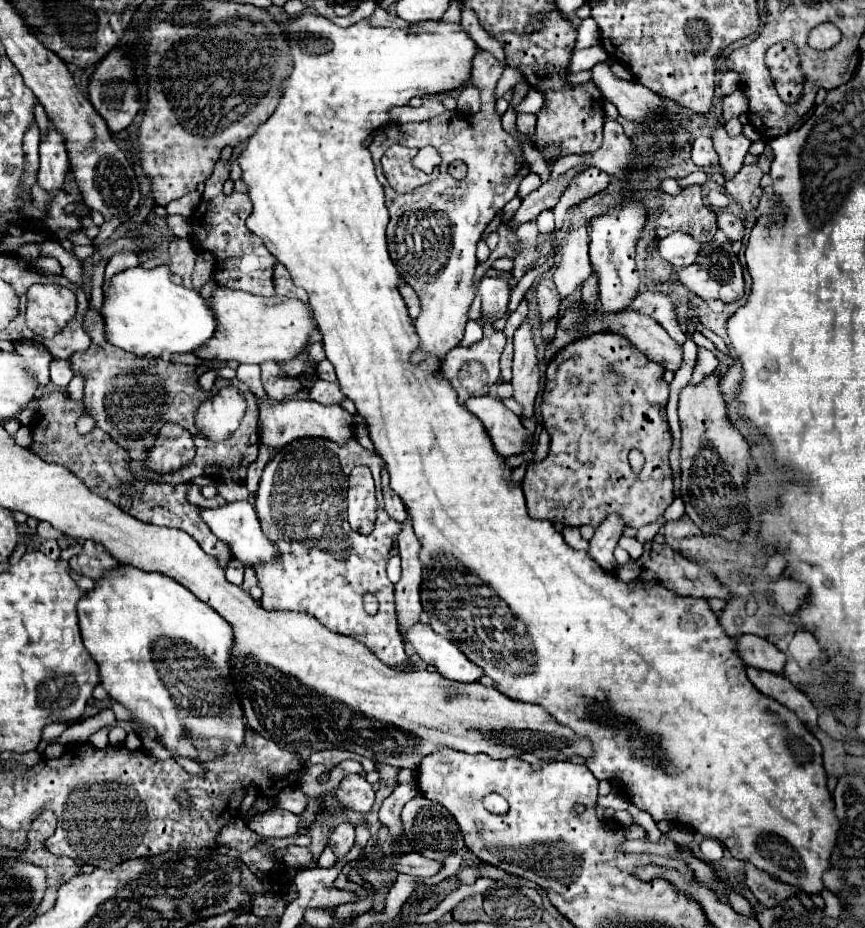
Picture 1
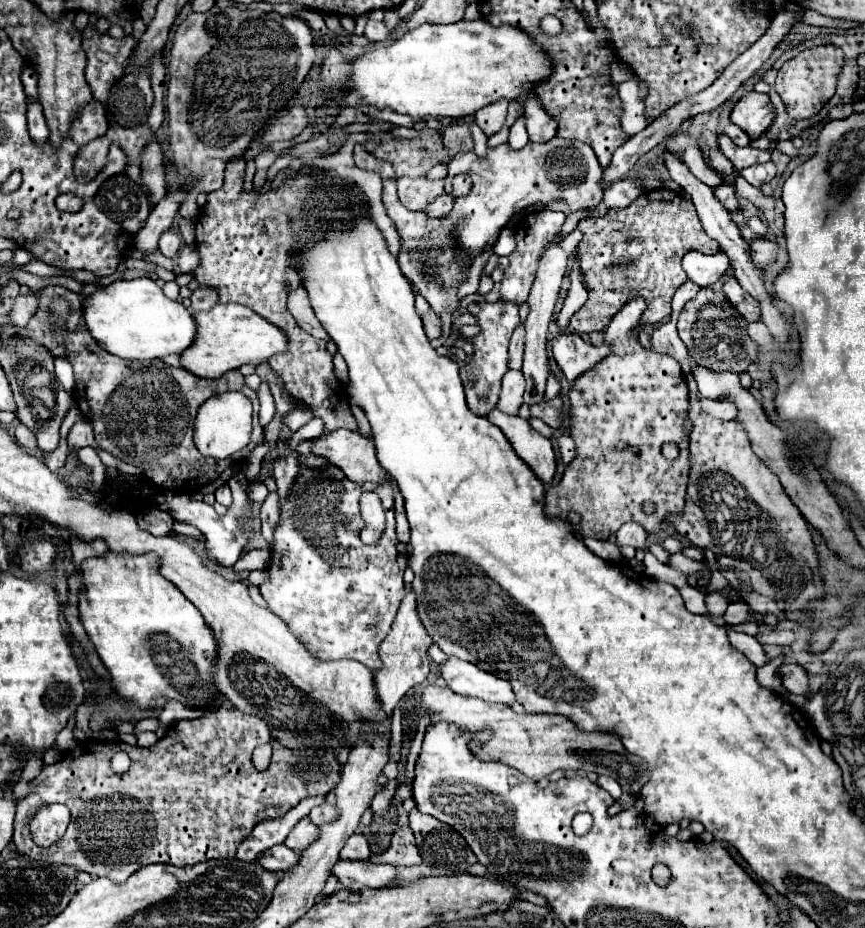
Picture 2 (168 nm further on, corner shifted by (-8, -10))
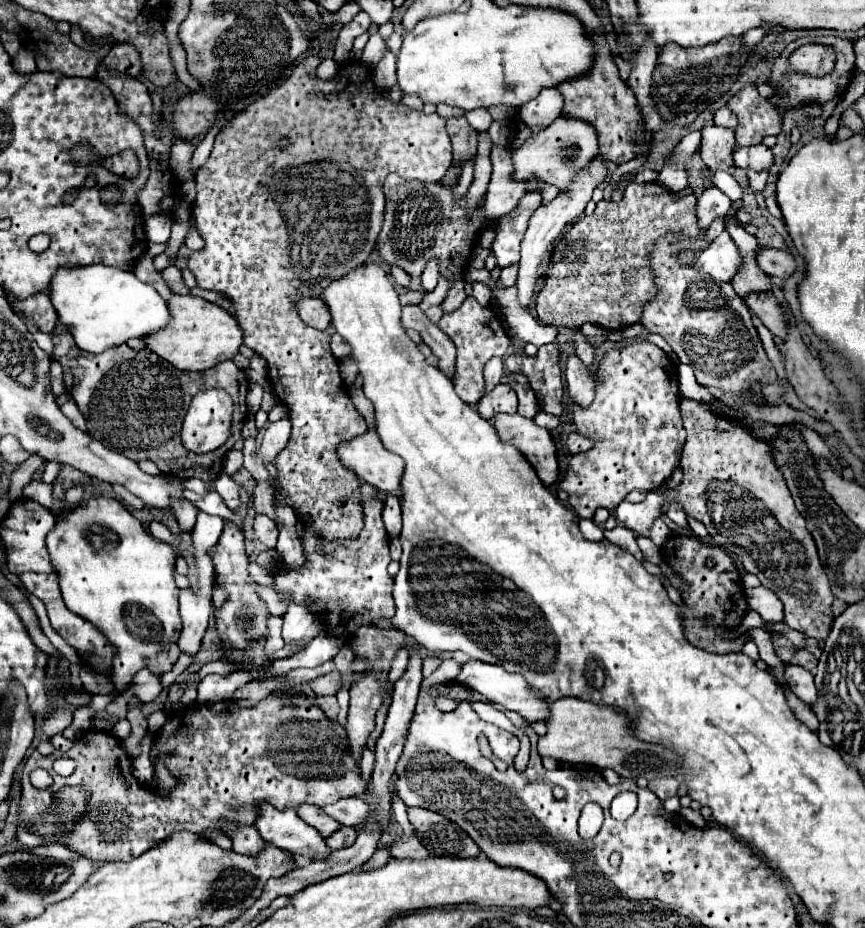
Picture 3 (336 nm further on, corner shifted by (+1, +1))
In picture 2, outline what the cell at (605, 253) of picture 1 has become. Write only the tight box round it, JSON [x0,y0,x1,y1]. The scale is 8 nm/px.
[545,293,689,539]

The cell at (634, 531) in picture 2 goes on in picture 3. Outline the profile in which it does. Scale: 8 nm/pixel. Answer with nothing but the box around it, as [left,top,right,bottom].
[616,486,664,538]

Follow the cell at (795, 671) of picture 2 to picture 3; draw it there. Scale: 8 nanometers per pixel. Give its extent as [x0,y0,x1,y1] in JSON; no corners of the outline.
[786,666,818,706]

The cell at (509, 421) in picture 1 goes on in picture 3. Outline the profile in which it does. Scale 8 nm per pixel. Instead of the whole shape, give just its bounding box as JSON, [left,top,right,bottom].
[492,414,558,486]

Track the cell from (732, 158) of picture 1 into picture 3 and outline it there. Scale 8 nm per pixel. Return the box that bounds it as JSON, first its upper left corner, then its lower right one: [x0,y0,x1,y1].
[642,188,776,396]

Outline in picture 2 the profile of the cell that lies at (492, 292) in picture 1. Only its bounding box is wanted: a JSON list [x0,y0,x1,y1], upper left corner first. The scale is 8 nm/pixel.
[501,209,565,305]

